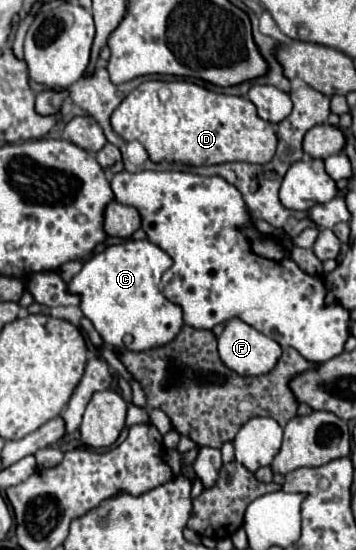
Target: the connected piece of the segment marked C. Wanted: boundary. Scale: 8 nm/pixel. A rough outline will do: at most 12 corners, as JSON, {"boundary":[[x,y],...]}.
{"boundary":[[107,246],[67,284],[103,342],[163,346],[183,328],[159,290],[171,256]]}

